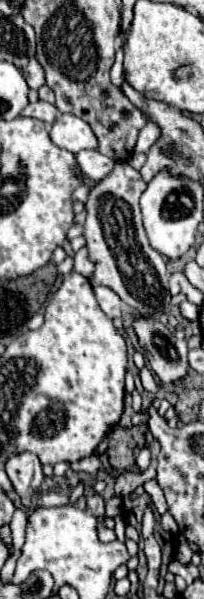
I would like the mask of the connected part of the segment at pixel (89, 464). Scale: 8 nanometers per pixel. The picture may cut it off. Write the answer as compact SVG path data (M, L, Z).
M91 455L87 458L74 462L71 464L71 468L76 472L83 472L91 475L102 470L101 462L95 455Z

